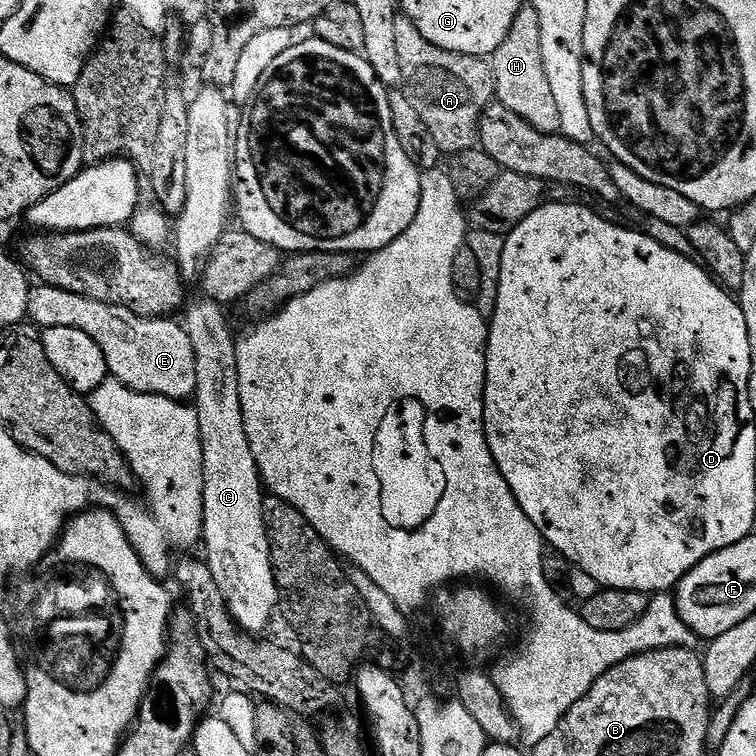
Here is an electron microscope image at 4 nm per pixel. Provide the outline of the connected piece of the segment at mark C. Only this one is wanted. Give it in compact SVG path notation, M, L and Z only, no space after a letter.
M199 298L194 304L189 303L182 312L182 323L194 346L196 359L196 395L194 407L200 423L202 454L204 455L204 531L202 548L208 551L206 563L214 574L214 582L222 590L228 603L233 620L248 634L260 634L260 631L278 612L280 591L272 569L270 542L264 525L265 489L262 487L260 471L250 450L250 438L246 438L244 419L242 418L242 398L238 394L238 354L237 337L232 337L232 328L228 325L228 316L217 301Z

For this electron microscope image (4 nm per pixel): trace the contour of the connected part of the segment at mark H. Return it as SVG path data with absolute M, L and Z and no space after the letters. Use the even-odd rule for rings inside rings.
M530 6L522 7L510 26L510 34L502 38L502 46L494 50L490 57L496 100L506 110L514 110L539 132L560 132L558 105L554 103L554 94L550 91L550 82L546 79L546 66L542 66L542 26L538 22L538 10Z

